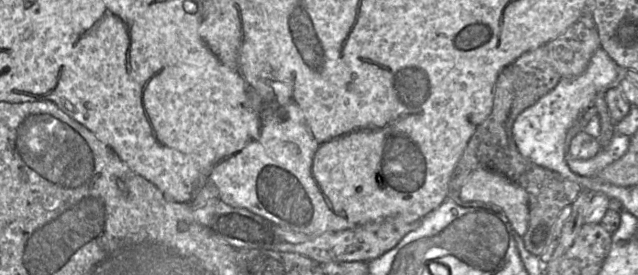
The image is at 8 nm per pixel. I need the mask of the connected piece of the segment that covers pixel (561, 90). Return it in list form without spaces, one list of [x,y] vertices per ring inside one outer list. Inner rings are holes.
[[[599,48],[581,75],[561,78],[554,89],[517,116],[512,126],[512,137],[519,152],[533,163],[575,182],[577,174],[571,171],[566,160],[566,134],[581,113],[592,105],[596,96],[617,85],[620,78],[622,70]]]

